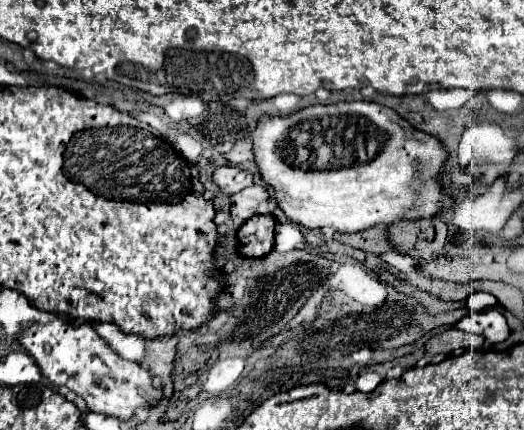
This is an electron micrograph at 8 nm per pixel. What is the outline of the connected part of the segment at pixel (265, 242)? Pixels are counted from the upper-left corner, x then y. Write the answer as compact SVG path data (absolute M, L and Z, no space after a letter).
M255 215L245 221L237 233L239 251L245 257L263 257L275 247L275 217L273 215Z

